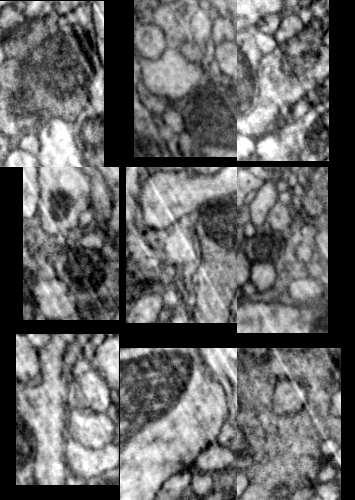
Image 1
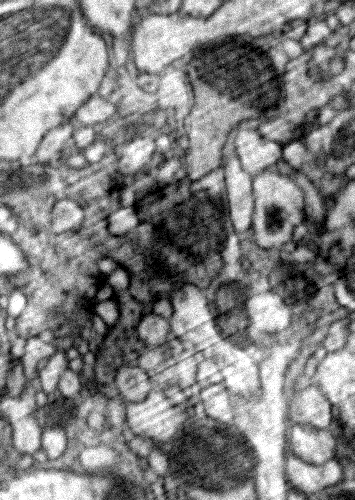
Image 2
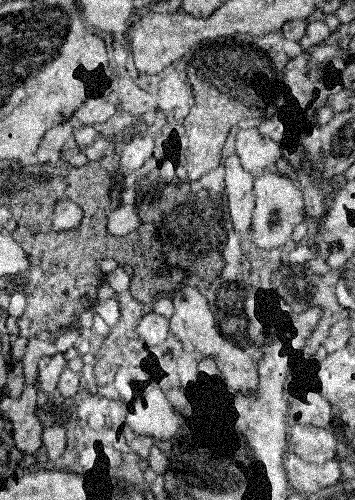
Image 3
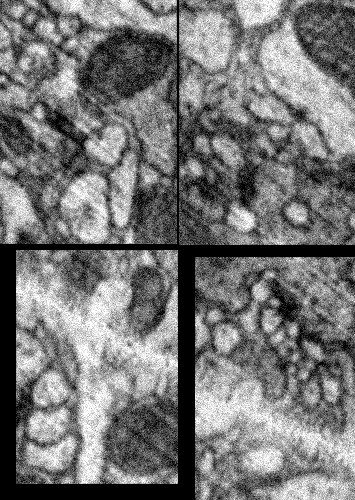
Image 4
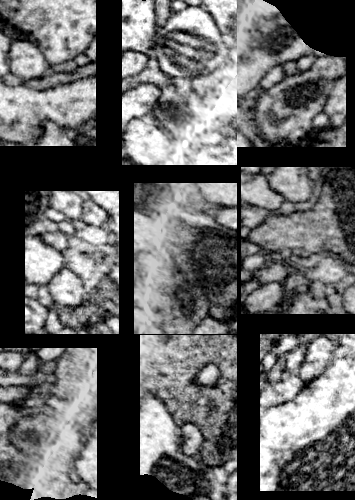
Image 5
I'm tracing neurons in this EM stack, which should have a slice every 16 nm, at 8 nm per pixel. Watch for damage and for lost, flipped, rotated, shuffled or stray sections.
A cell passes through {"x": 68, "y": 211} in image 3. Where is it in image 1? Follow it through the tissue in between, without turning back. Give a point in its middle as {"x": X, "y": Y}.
{"x": 289, "y": 398}

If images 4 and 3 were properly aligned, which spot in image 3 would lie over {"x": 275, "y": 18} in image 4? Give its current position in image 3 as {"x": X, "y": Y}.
{"x": 88, "y": 20}

